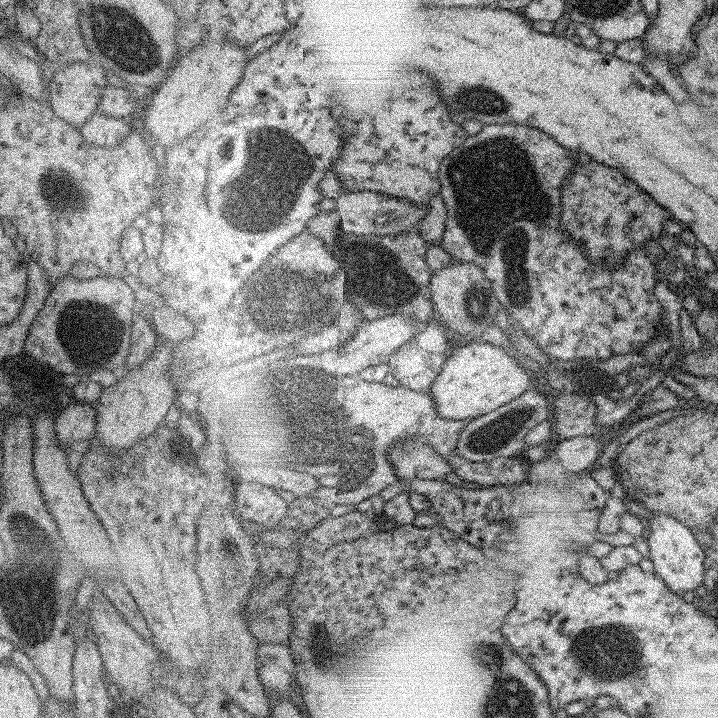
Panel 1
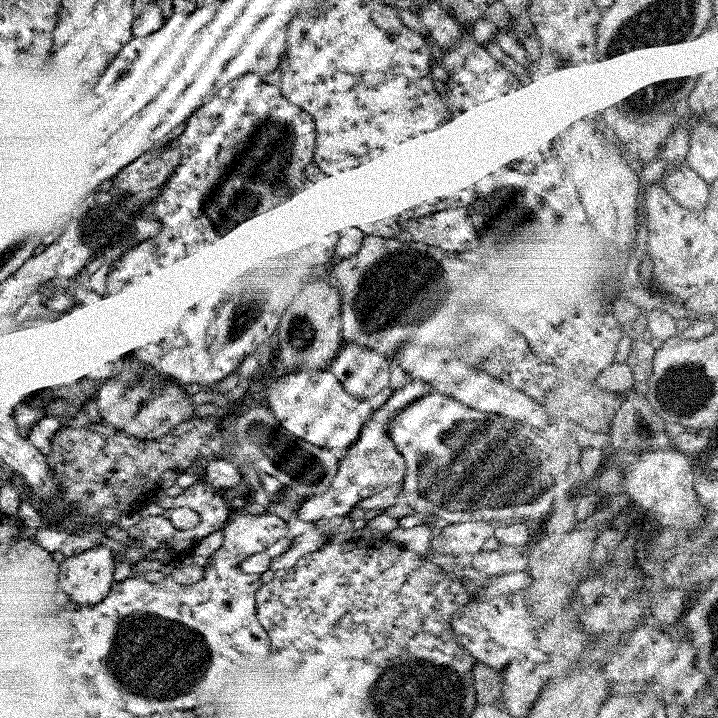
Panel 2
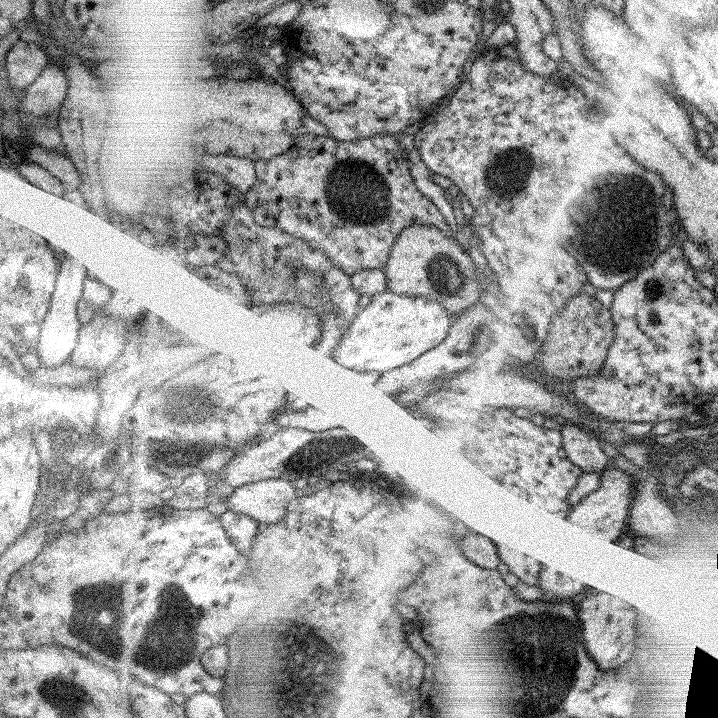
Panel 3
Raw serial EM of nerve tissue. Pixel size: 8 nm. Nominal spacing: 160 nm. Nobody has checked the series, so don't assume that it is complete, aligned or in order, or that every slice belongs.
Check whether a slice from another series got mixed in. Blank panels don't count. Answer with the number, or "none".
none

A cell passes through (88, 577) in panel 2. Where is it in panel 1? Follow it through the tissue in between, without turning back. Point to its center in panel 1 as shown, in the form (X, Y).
(678, 559)

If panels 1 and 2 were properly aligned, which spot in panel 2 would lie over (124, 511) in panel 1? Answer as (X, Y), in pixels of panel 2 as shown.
(651, 561)

